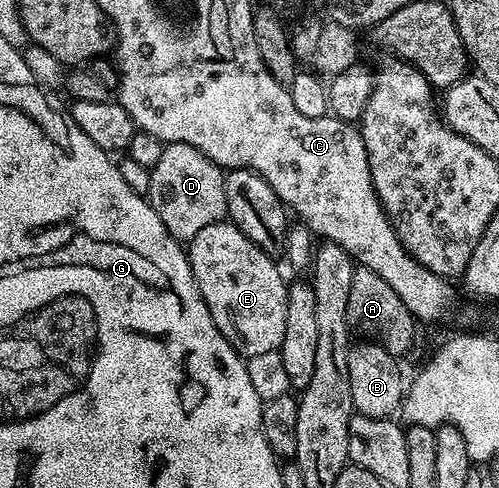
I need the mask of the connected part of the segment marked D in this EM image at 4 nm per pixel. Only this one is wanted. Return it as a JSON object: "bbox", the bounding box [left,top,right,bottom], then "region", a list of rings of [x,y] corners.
{"bbox":[149,143,226,240],"region":[[[165,143],[160,152],[160,161],[149,172],[150,207],[156,216],[160,216],[160,220],[164,220],[164,228],[168,228],[172,237],[189,240],[200,232],[200,228],[208,228],[208,224],[216,224],[226,218],[226,174],[223,167],[208,160],[208,156],[192,148],[192,144]]]}

